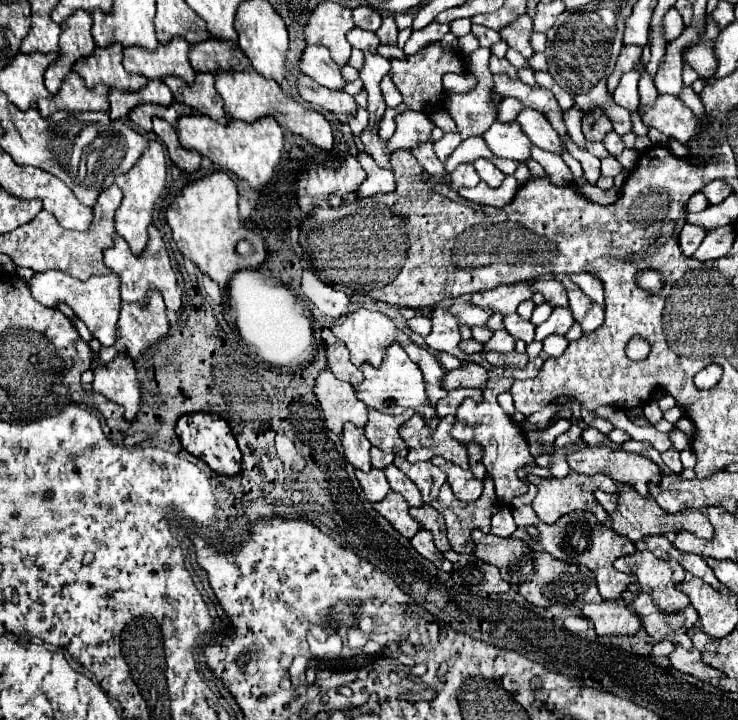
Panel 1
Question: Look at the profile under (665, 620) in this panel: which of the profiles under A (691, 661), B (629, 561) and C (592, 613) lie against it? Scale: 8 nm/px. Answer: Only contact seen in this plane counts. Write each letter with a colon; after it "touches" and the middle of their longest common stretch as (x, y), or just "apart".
A: touches (684, 646)
B: touches (658, 606)
C: touches (636, 612)

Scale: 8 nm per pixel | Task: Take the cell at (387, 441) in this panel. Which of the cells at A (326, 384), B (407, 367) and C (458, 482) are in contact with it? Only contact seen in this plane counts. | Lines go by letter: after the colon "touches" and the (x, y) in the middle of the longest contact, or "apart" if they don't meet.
A: touches (367, 418)
B: touches (384, 412)
C: apart

